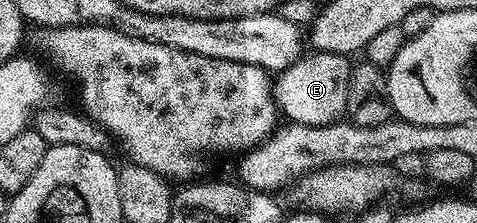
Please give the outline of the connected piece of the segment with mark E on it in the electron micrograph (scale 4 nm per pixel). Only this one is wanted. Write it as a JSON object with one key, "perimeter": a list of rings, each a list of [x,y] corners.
{"perimeter":[[[313,51],[311,53],[312,56],[309,54],[304,54],[300,57],[299,60],[293,62],[288,69],[284,70],[283,72],[279,73],[275,77],[274,80],[274,95],[276,97],[276,102],[281,113],[284,112],[288,115],[287,119],[291,121],[293,124],[305,124],[306,126],[322,126],[323,124],[335,124],[337,121],[341,119],[348,111],[348,95],[350,94],[350,74],[353,70],[353,65],[351,63],[348,64],[349,57],[347,55],[338,53],[338,52],[318,52]]]}

